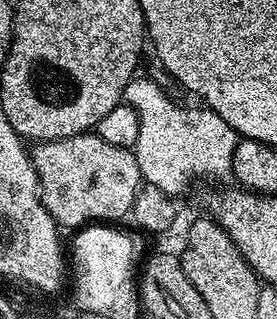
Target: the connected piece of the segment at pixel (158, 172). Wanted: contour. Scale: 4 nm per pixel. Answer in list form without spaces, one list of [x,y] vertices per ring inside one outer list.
[[[143,74],[132,77],[124,91],[123,103],[138,114],[138,142],[134,151],[144,184],[153,184],[167,196],[180,198],[191,180],[226,176],[231,171],[231,160],[240,137],[220,115],[203,106],[183,108],[175,104]]]

